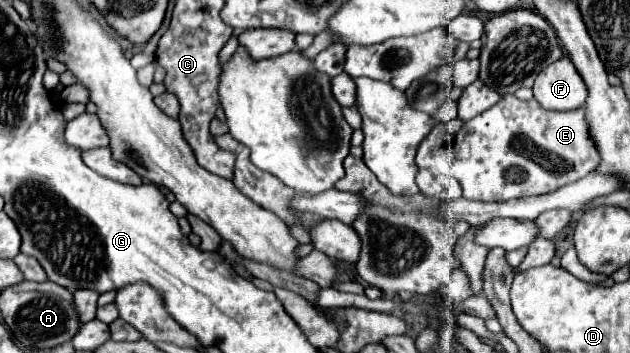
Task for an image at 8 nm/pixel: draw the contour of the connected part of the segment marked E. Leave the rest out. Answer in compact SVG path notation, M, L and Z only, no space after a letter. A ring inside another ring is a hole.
M505 95L491 109L463 125L452 144L453 150L446 150L446 155L442 149L448 146L446 131L441 125L436 129L418 147L417 173L419 169L429 169L457 177L463 187L463 197L471 201L509 201L551 193L575 183L599 165L595 141L587 131L585 107L579 107L579 111L543 111L535 99L521 101L515 95Z

